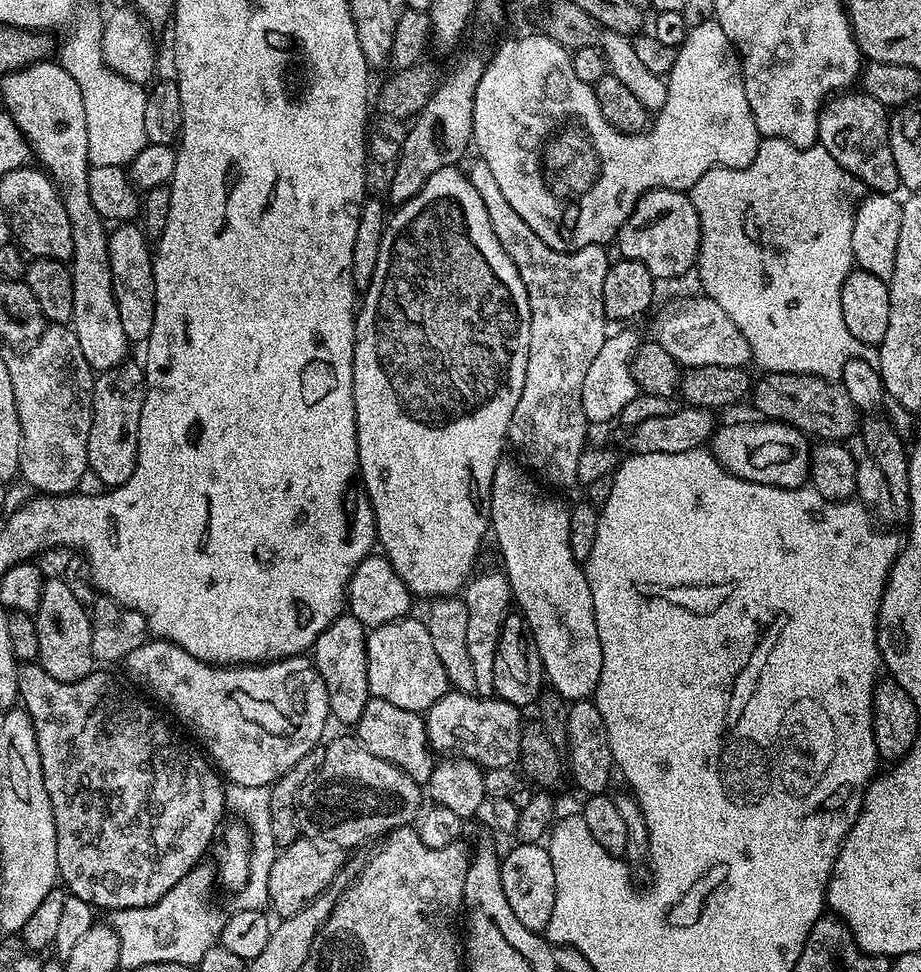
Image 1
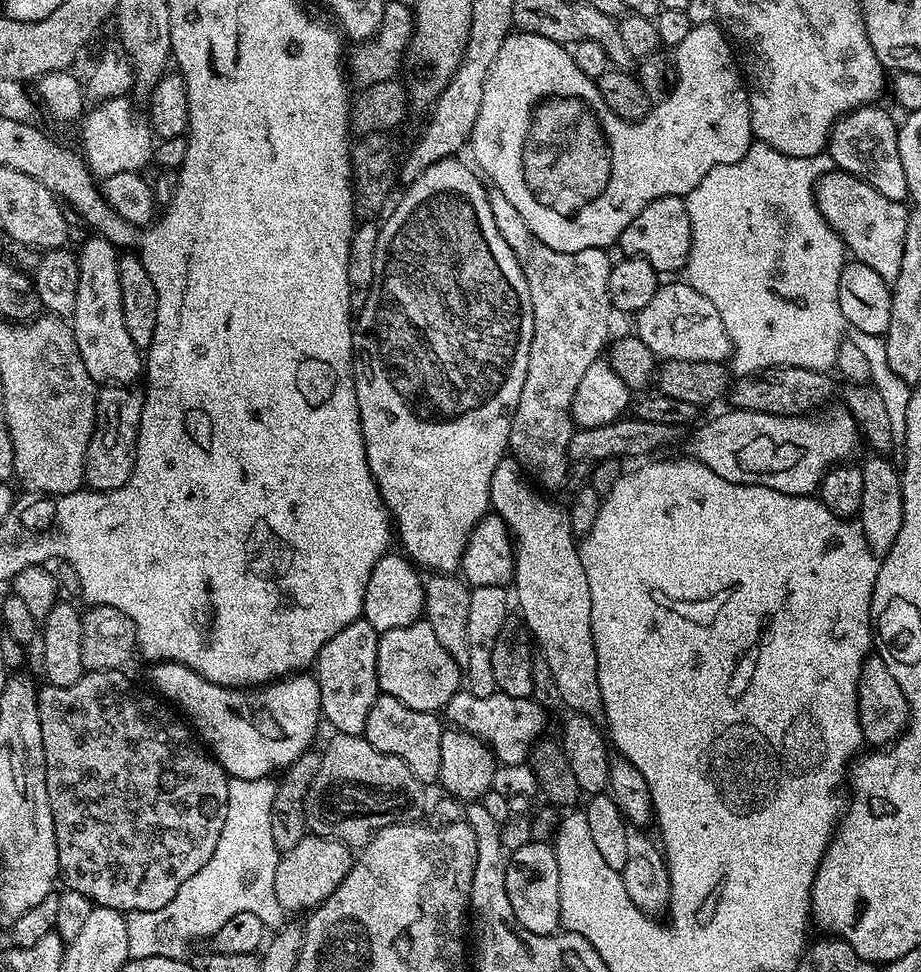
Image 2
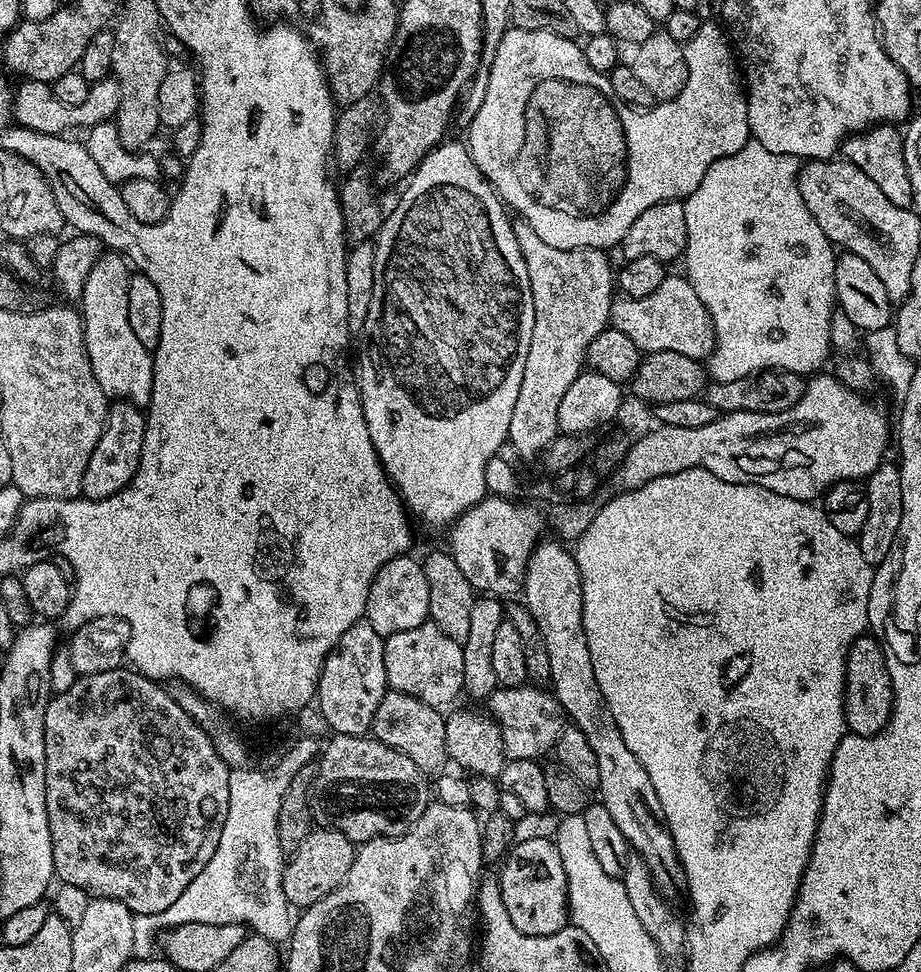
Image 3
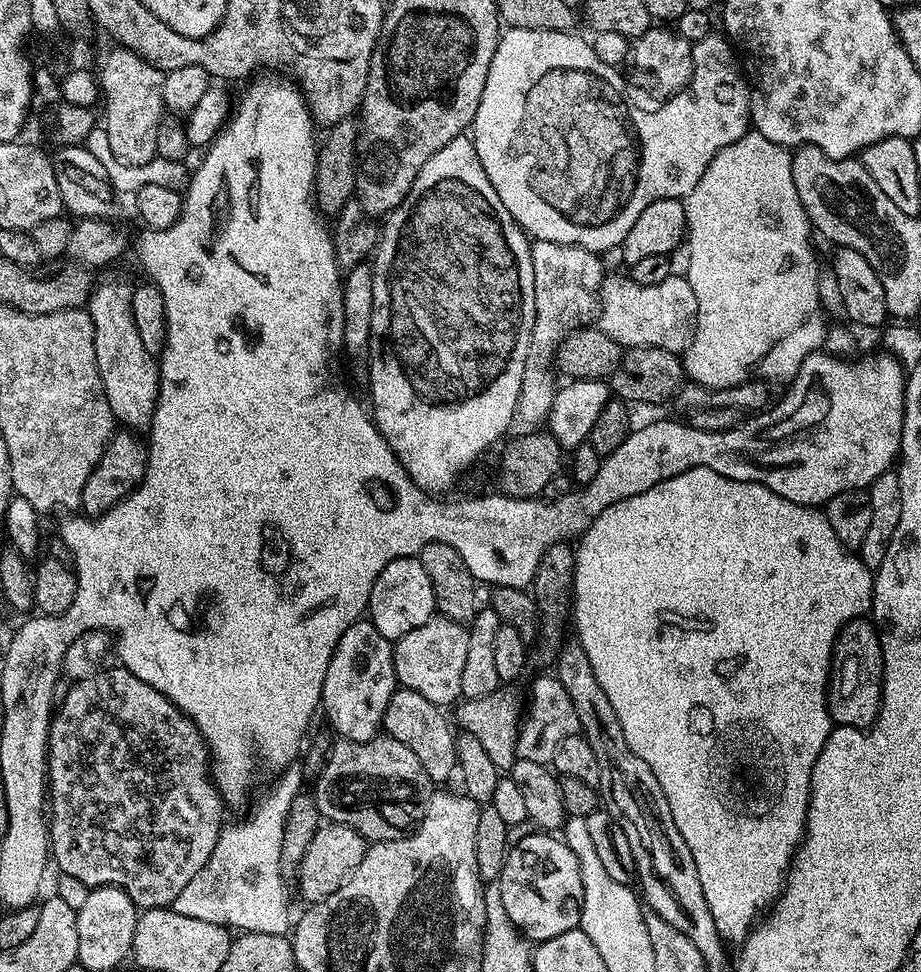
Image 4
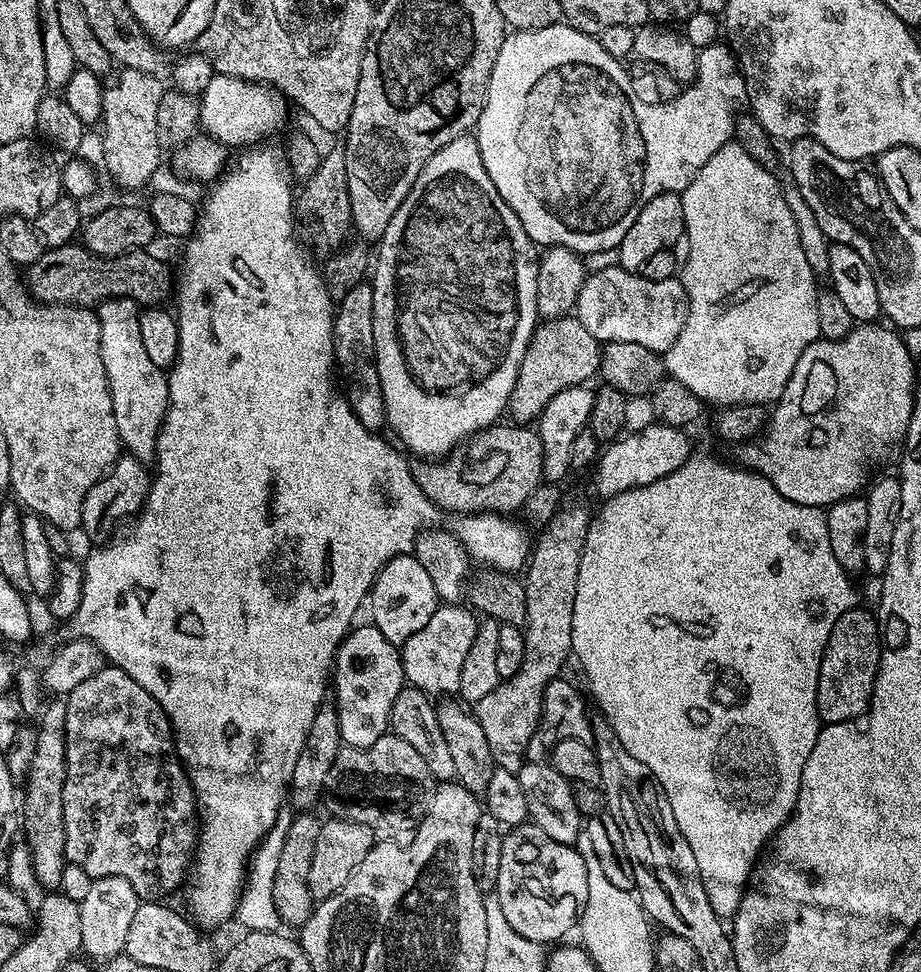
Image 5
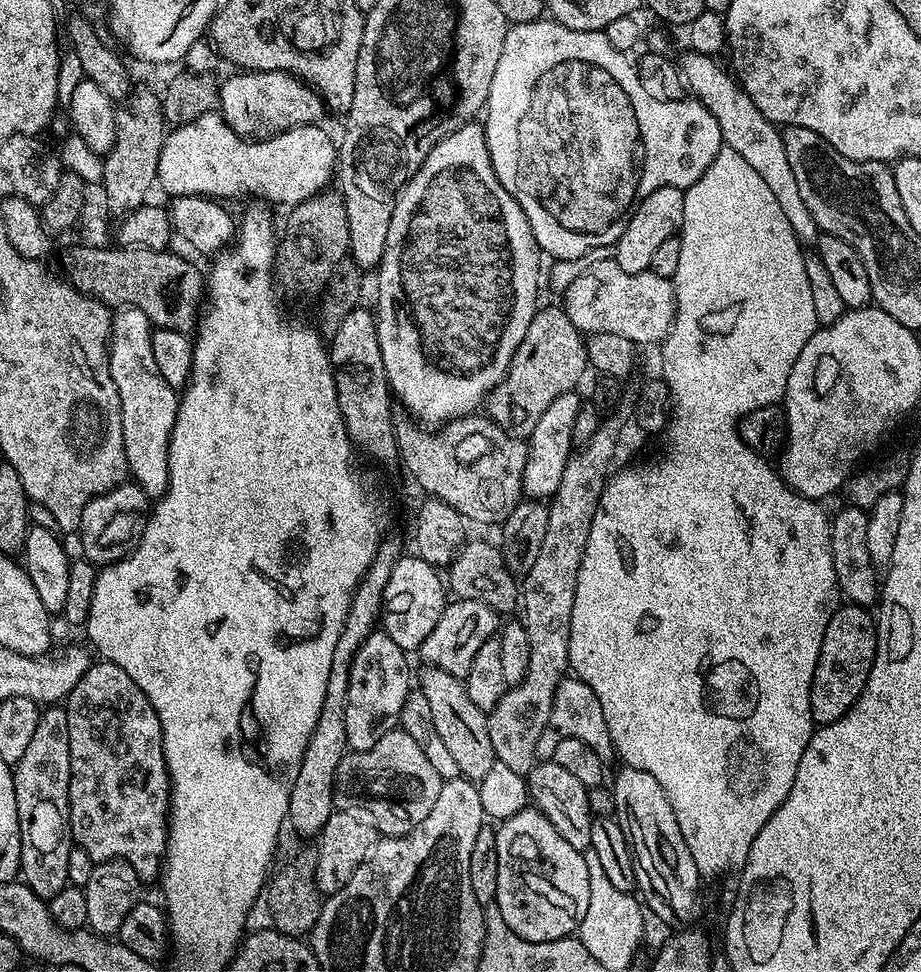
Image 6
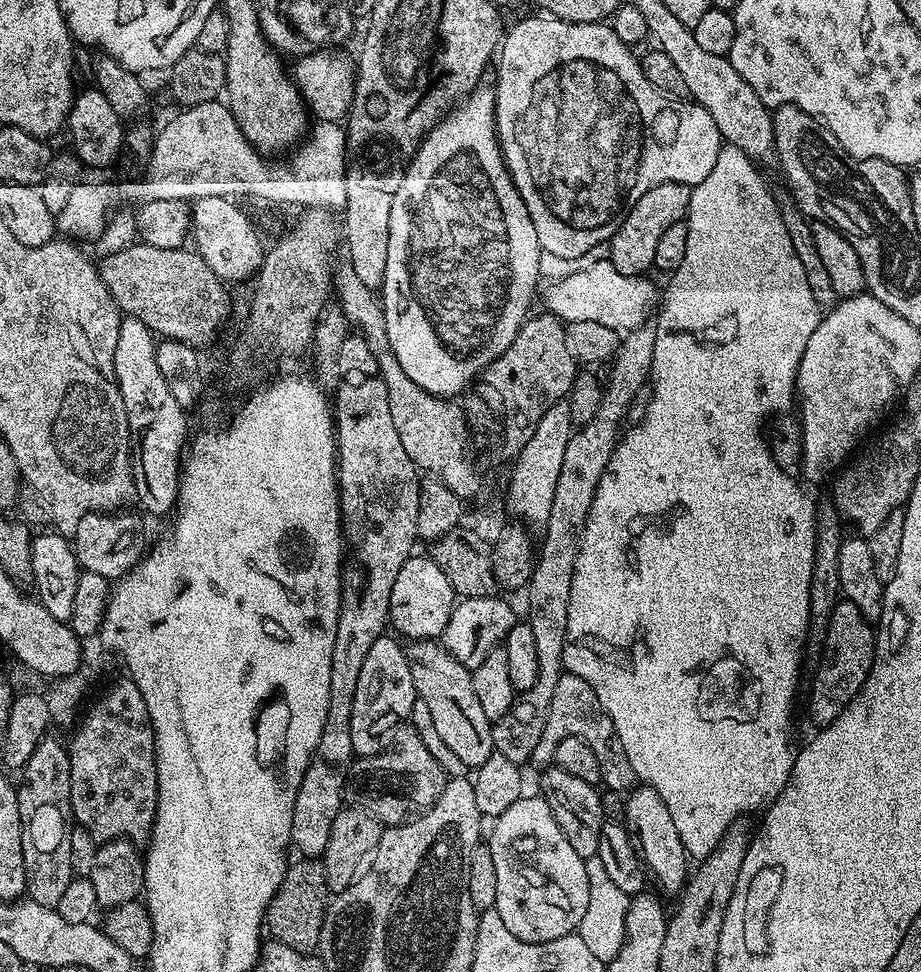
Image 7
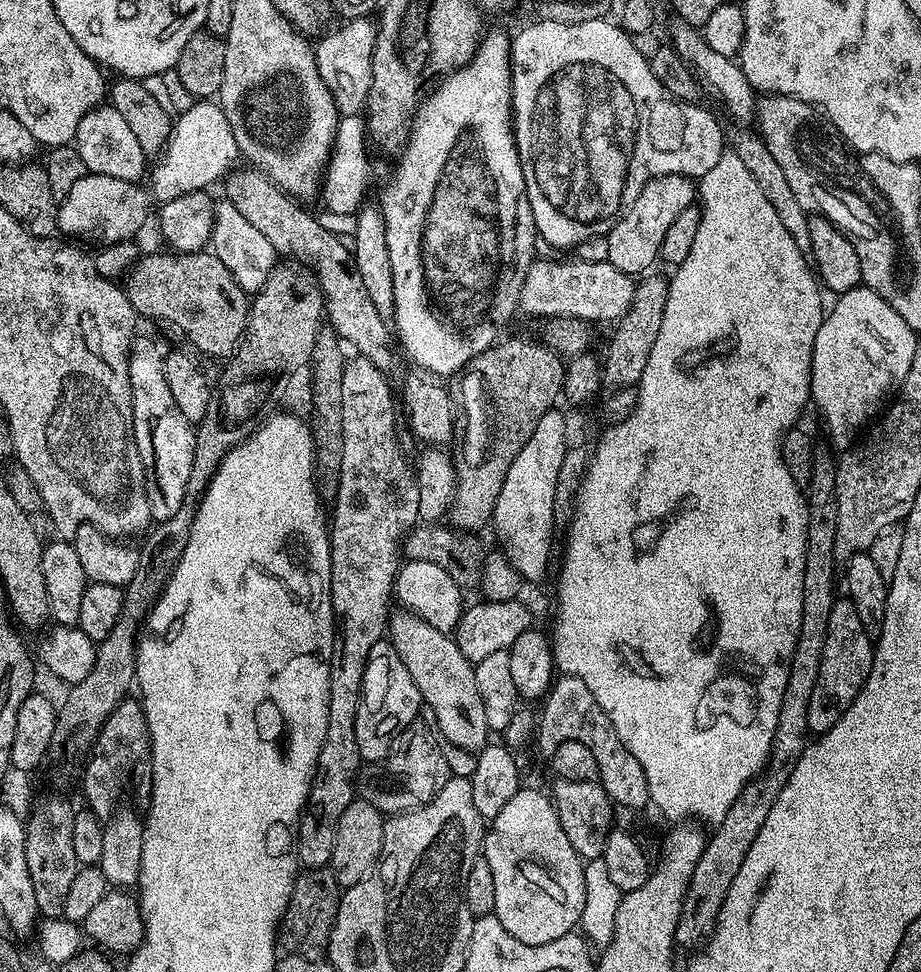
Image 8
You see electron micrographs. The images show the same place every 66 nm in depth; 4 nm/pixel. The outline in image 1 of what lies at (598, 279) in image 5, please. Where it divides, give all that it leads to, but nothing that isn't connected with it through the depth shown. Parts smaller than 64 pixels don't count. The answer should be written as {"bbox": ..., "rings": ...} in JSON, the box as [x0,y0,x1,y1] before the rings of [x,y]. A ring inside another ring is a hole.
{"bbox":[654,294,752,369],"rings":[[[703,294],[670,301],[656,316],[654,340],[685,369],[702,366],[744,368],[752,360],[750,342],[742,338],[742,330],[730,322],[730,314],[726,314],[718,302]]]}

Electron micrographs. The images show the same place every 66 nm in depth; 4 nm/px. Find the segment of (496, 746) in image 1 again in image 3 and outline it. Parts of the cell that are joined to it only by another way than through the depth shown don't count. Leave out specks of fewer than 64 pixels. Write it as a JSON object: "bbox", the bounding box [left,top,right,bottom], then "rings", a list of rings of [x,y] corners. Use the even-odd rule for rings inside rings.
{"bbox":[486,684,566,761],"rings":[[[523,684],[520,688],[497,687],[486,701],[487,711],[500,726],[504,754],[508,760],[539,761],[553,751],[566,727],[566,713],[547,687]]]}

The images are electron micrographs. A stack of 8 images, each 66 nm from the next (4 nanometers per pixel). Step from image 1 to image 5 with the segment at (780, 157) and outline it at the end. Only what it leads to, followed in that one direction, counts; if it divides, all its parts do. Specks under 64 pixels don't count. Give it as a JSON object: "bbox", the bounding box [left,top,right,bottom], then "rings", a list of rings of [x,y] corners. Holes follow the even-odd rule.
{"bbox":[662,142,821,406],"rings":[[[729,142],[698,170],[696,177],[686,186],[680,201],[684,211],[684,236],[688,240],[688,257],[682,260],[682,283],[688,295],[688,317],[682,326],[682,334],[663,353],[662,359],[669,377],[676,379],[690,390],[705,405],[731,406],[733,404],[762,404],[771,405],[780,399],[784,393],[786,382],[790,382],[790,374],[794,374],[794,366],[798,366],[798,358],[802,358],[802,350],[815,340],[821,339],[818,326],[818,306],[816,296],[818,281],[806,262],[806,253],[802,251],[802,242],[798,242],[798,226],[794,226],[794,214],[790,214],[790,206],[786,206],[784,188],[776,181],[776,176],[768,168],[763,168],[761,161],[751,152],[744,149],[739,142]]]}

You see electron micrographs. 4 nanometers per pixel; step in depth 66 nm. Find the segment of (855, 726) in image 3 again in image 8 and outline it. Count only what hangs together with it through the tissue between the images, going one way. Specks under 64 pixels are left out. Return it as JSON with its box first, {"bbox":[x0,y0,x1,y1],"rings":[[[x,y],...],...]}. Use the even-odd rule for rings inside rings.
{"bbox":[809,598,873,734],"rings":[[[837,598],[830,610],[826,646],[822,646],[822,666],[818,666],[818,682],[814,682],[814,694],[810,697],[809,733],[819,734],[830,730],[830,726],[834,726],[842,714],[846,714],[870,674],[873,651],[873,637],[865,632],[858,619],[858,610],[854,610],[854,602]]]}

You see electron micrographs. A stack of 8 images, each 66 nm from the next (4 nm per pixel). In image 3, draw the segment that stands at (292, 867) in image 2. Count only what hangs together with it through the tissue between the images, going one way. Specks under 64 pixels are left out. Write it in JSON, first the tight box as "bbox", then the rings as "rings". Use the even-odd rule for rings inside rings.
{"bbox":[282,827,357,910],"rings":[[[317,827],[310,834],[306,834],[302,846],[298,846],[298,850],[294,850],[287,857],[282,874],[282,890],[286,890],[286,898],[293,909],[303,910],[314,906],[314,902],[338,890],[346,874],[350,874],[356,849],[357,845],[348,840],[346,834],[336,832],[332,828]]]}

